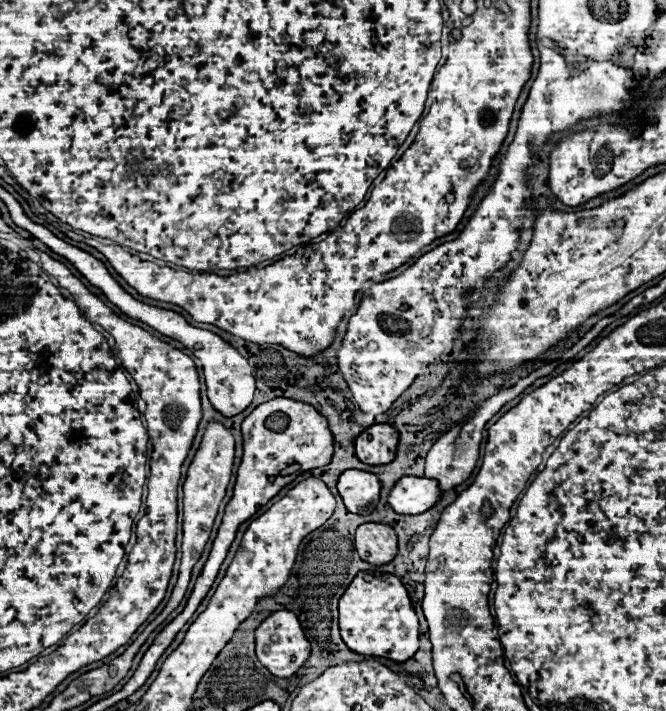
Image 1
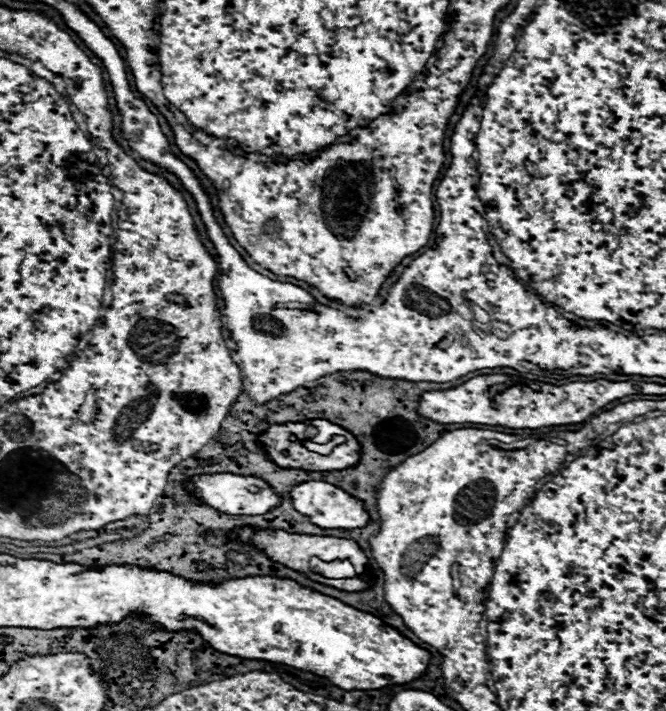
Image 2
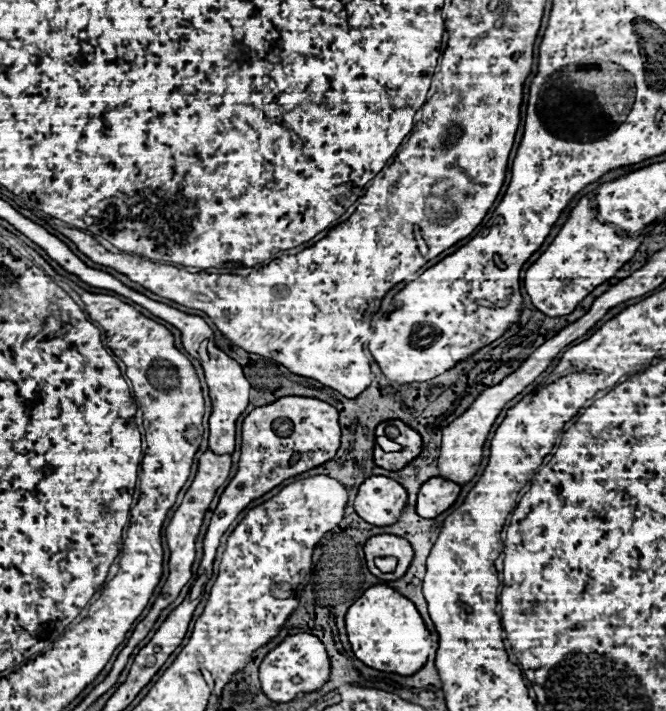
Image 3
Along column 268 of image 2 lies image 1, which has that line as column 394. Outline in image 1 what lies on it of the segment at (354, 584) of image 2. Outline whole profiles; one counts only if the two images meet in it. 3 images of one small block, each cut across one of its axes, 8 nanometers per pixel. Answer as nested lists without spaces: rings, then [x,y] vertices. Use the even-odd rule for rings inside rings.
[[[362,524],[356,530],[356,552],[364,562],[382,566],[394,560],[398,550],[396,532],[386,524]]]

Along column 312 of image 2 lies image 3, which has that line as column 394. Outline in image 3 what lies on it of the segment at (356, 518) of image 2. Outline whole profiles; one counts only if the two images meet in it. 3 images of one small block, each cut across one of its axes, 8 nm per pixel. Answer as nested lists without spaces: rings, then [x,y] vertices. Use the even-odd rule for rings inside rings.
[[[386,476],[368,478],[354,500],[354,510],[374,526],[390,526],[398,522],[408,506],[408,492]]]

